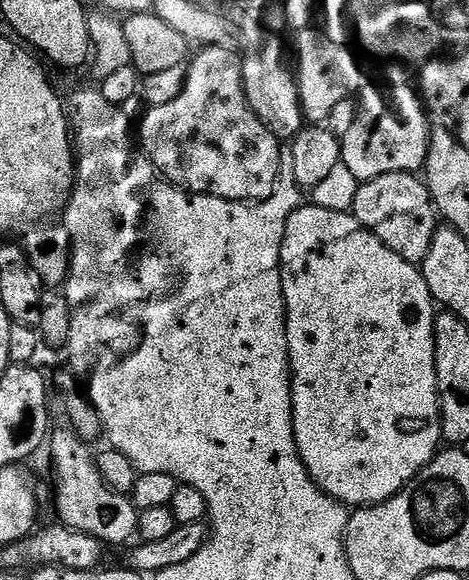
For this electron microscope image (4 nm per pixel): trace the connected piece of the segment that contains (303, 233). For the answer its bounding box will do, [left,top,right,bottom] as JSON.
[279,203,441,507]

